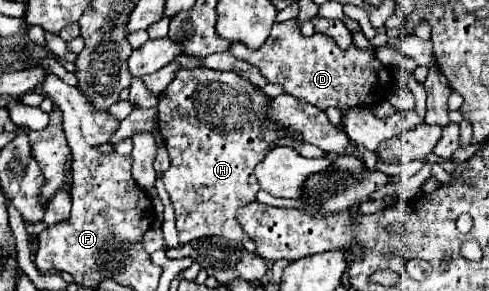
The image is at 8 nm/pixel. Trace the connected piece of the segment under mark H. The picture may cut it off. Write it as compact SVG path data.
M209 68L177 72L175 80L159 96L157 126L171 158L171 166L163 174L163 184L175 208L175 220L181 244L203 236L223 236L243 244L249 252L255 252L255 242L241 230L235 218L237 210L241 206L247 206L249 202L255 202L257 200L255 196L261 190L253 170L267 156L267 152L273 150L275 140L295 138L303 142L301 134L289 134L287 128L279 128L279 124L269 118L267 114L269 104L271 98L265 96L247 78L241 78L235 72L217 72Z

